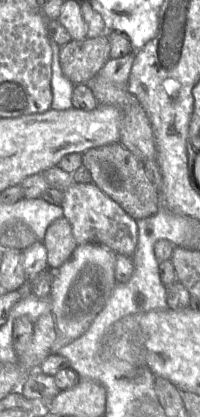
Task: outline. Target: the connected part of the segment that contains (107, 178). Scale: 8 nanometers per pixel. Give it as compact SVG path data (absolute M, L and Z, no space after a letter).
M121 143L89 149L82 154L83 165L90 171L93 183L117 202L135 220L155 215L161 207L161 195L150 180L142 162Z

